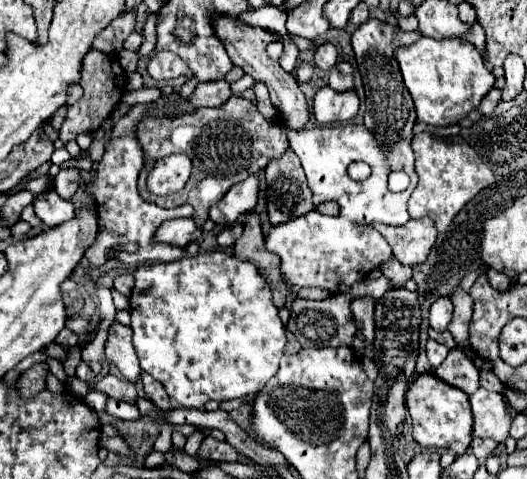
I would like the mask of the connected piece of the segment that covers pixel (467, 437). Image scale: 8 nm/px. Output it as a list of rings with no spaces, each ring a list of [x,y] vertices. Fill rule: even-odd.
[[[422,373],[406,393],[406,407],[412,417],[412,435],[422,447],[450,449],[454,455],[462,455],[468,449],[472,441],[472,413],[464,391],[444,383],[434,373]]]

